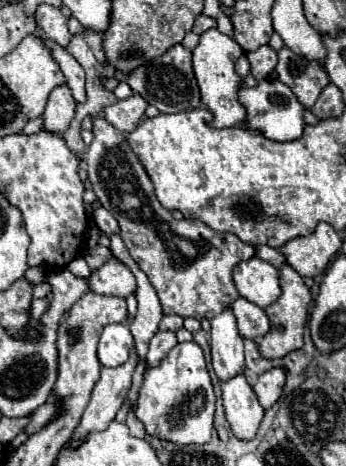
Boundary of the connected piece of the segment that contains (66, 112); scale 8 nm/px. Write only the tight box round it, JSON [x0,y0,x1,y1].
[43,85,75,133]

